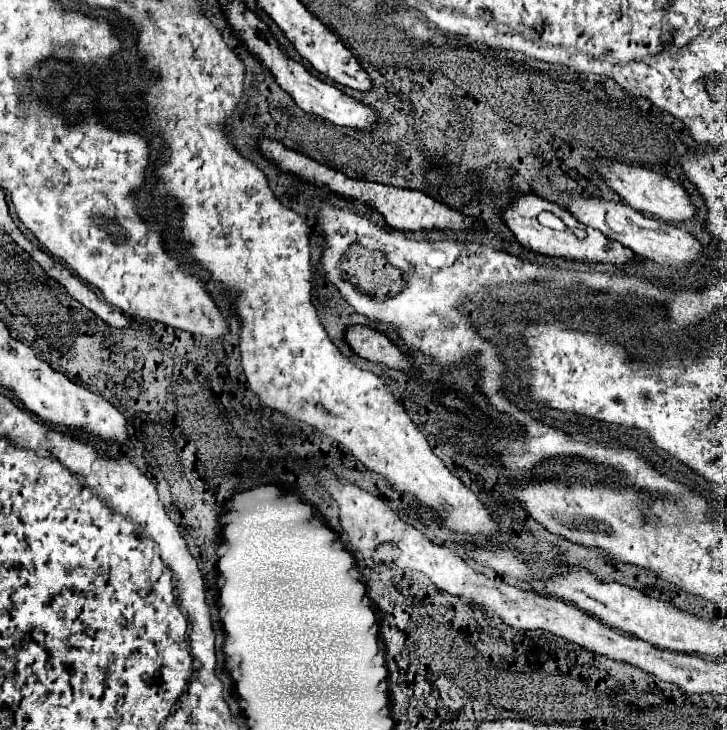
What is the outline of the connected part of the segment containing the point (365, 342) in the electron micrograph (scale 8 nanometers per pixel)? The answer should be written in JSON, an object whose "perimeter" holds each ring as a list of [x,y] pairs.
{"perimeter":[[[363,325],[349,327],[345,341],[363,359],[383,363],[393,369],[403,369],[403,371],[411,369],[411,359],[405,353],[401,353],[401,349],[377,329]]]}

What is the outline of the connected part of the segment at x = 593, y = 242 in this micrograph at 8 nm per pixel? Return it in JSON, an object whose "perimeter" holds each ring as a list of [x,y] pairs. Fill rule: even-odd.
{"perimeter":[[[525,193],[525,195],[515,195],[513,201],[505,207],[505,211],[501,211],[501,219],[503,223],[509,227],[509,231],[517,237],[517,241],[541,255],[551,255],[551,257],[565,257],[565,259],[579,259],[579,261],[601,261],[601,263],[629,263],[635,259],[633,251],[629,251],[627,247],[623,247],[617,241],[607,239],[605,235],[601,235],[597,229],[585,227],[583,223],[577,223],[563,207],[559,207],[557,203],[551,203],[547,199],[541,199],[537,193]],[[541,211],[549,211],[555,217],[559,217],[565,223],[565,231],[555,231],[551,227],[545,227],[539,223],[539,213]]]}

